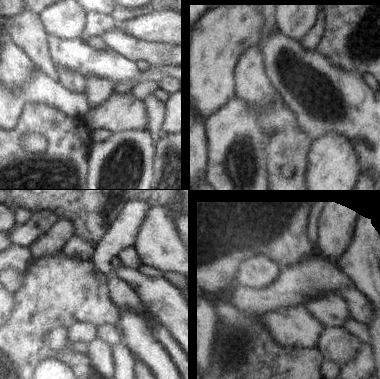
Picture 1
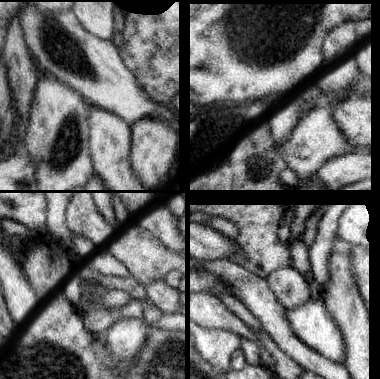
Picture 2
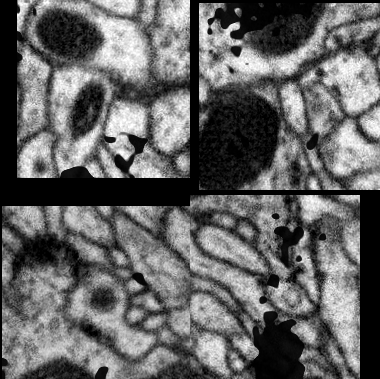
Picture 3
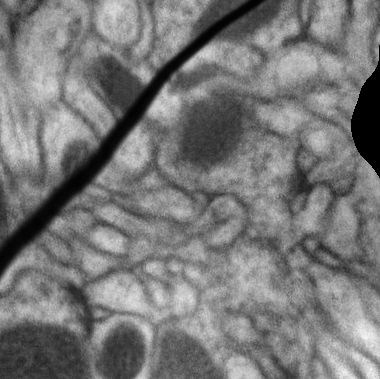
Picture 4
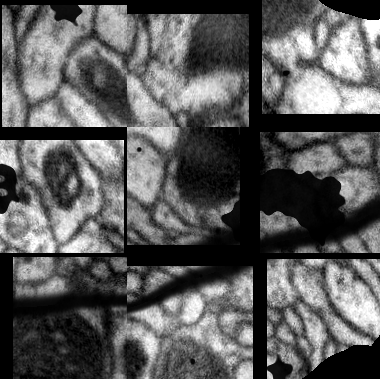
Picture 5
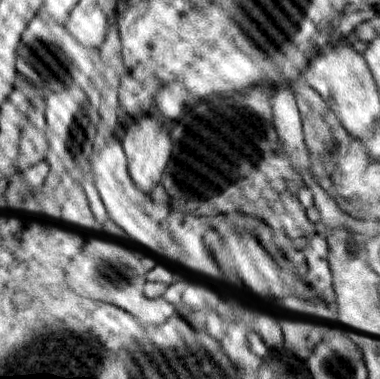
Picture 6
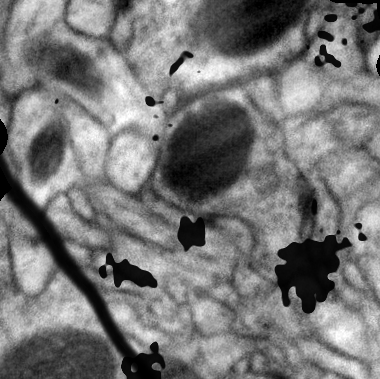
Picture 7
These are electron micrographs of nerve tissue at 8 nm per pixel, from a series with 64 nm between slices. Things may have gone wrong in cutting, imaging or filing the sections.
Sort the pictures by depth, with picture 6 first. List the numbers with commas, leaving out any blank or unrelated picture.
6, 3, 2, 7, 5, 4, 1

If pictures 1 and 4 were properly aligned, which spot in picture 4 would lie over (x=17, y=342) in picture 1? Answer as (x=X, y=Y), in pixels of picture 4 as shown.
(x=203, y=329)

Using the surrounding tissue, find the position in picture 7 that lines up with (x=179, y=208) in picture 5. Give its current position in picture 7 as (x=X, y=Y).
(x=169, y=194)

